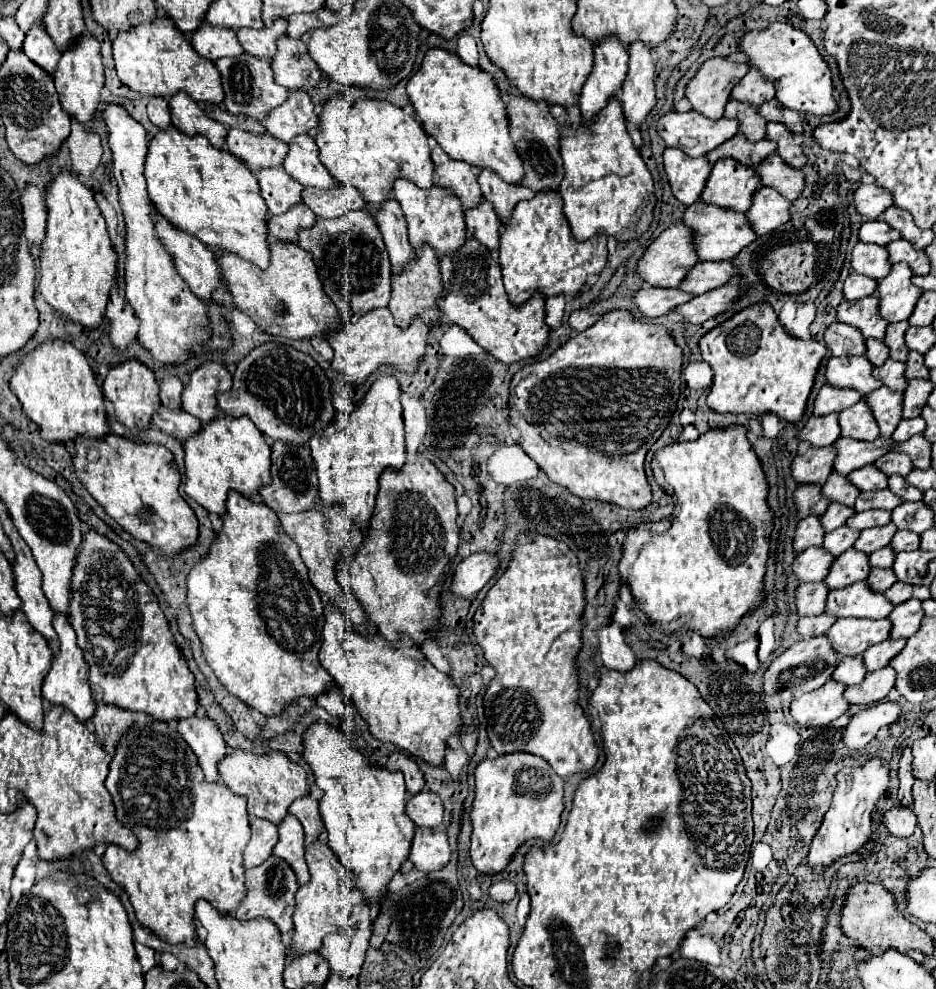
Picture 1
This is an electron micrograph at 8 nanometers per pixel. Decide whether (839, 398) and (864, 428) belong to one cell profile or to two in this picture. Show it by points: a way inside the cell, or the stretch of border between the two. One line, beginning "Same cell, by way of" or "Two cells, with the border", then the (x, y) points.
Two cells, with the border (838, 414), (841, 413), (841, 411), (844, 411), (845, 409), (849, 409), (849, 407), (853, 407), (853, 405), (856, 405), (860, 400), (863, 399)

